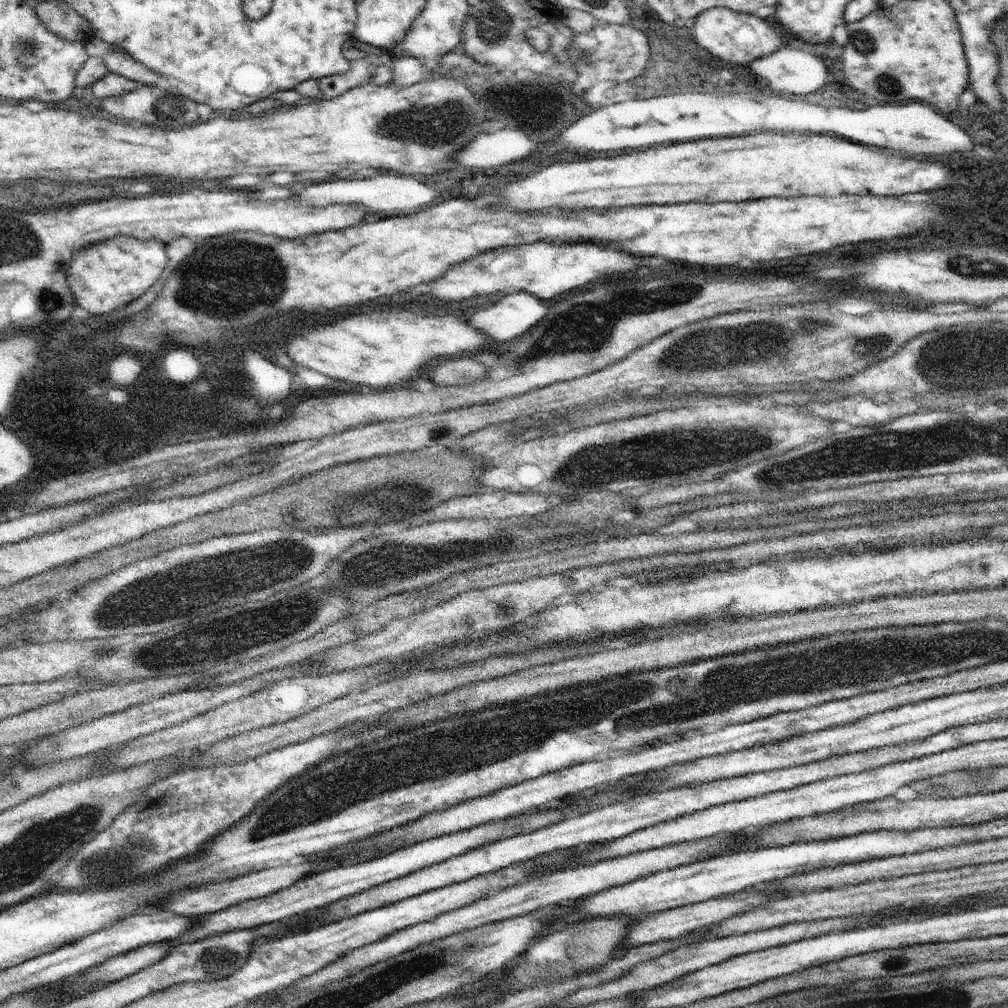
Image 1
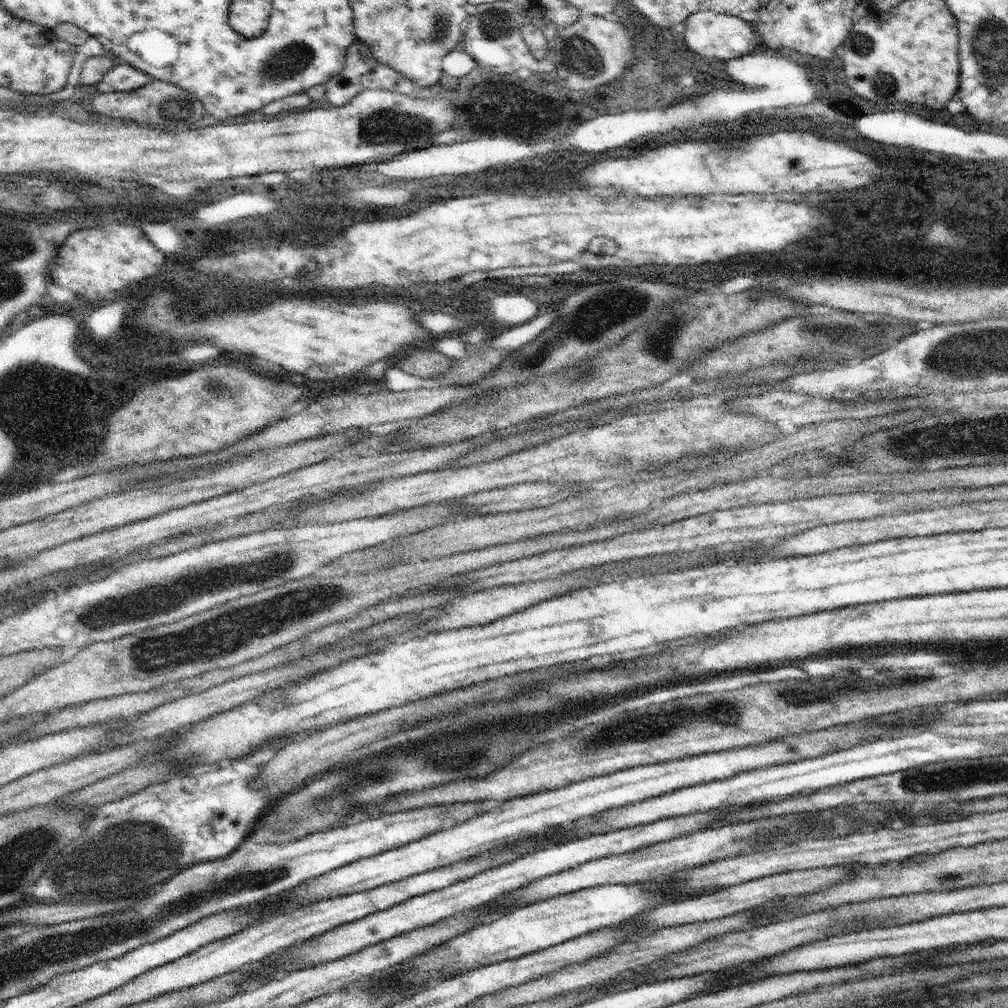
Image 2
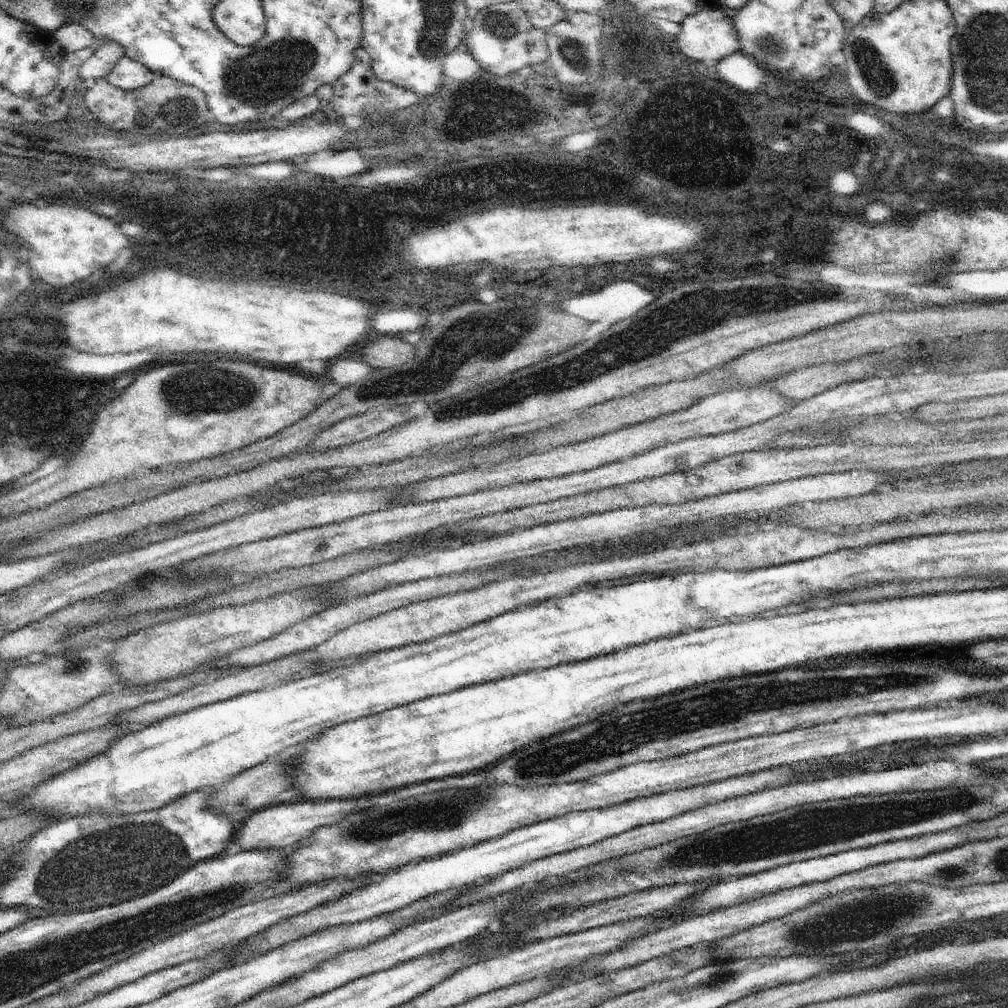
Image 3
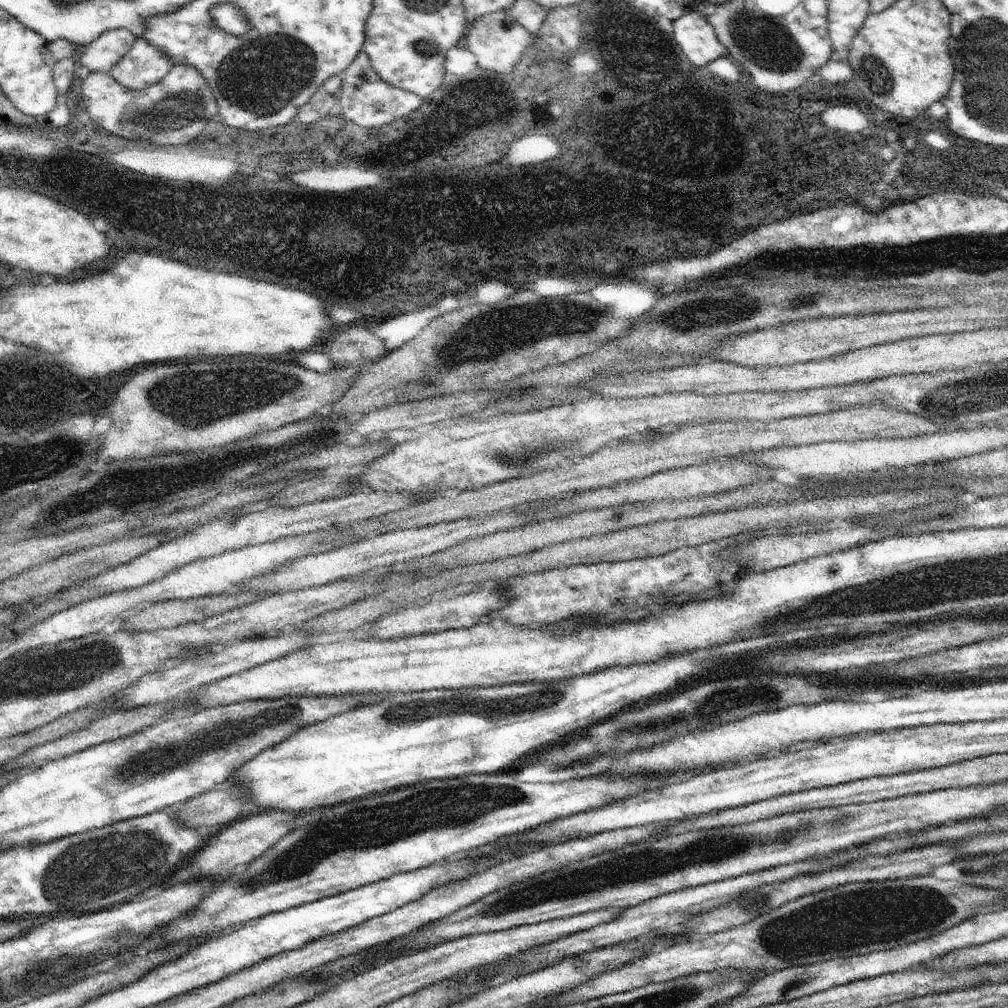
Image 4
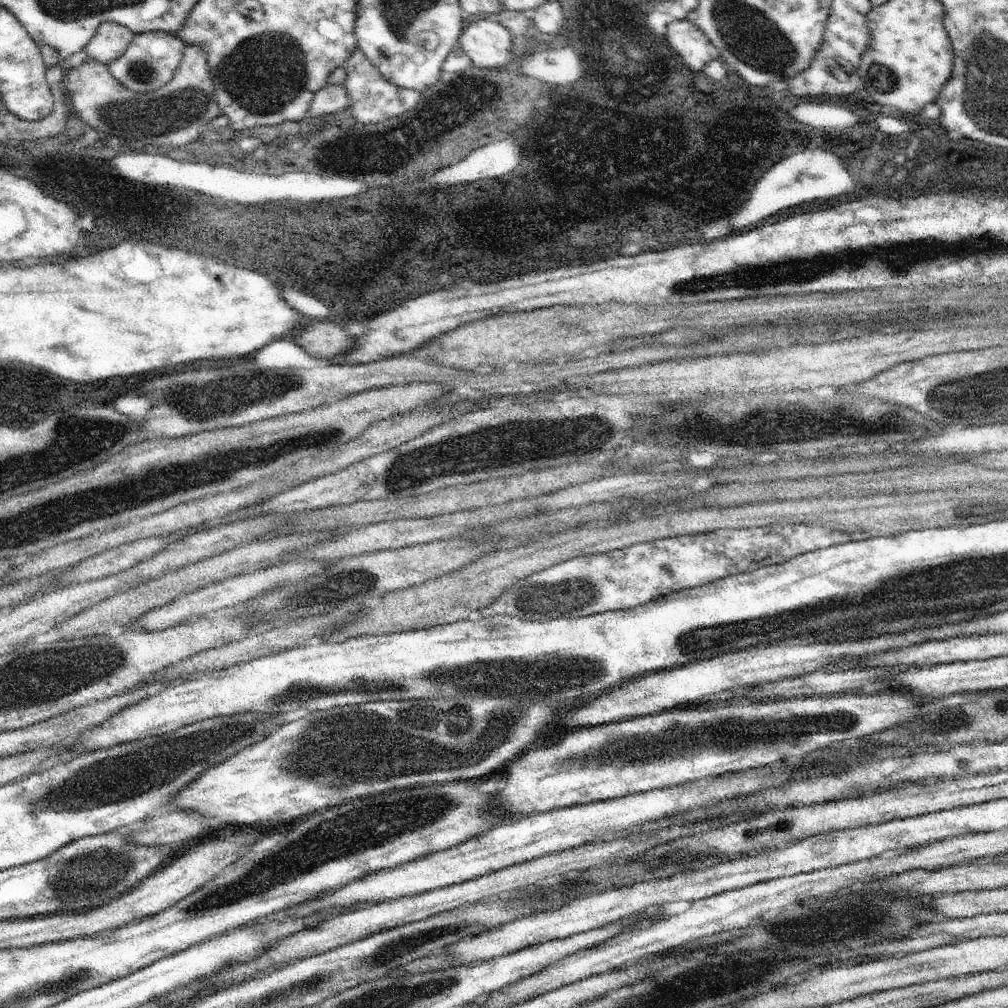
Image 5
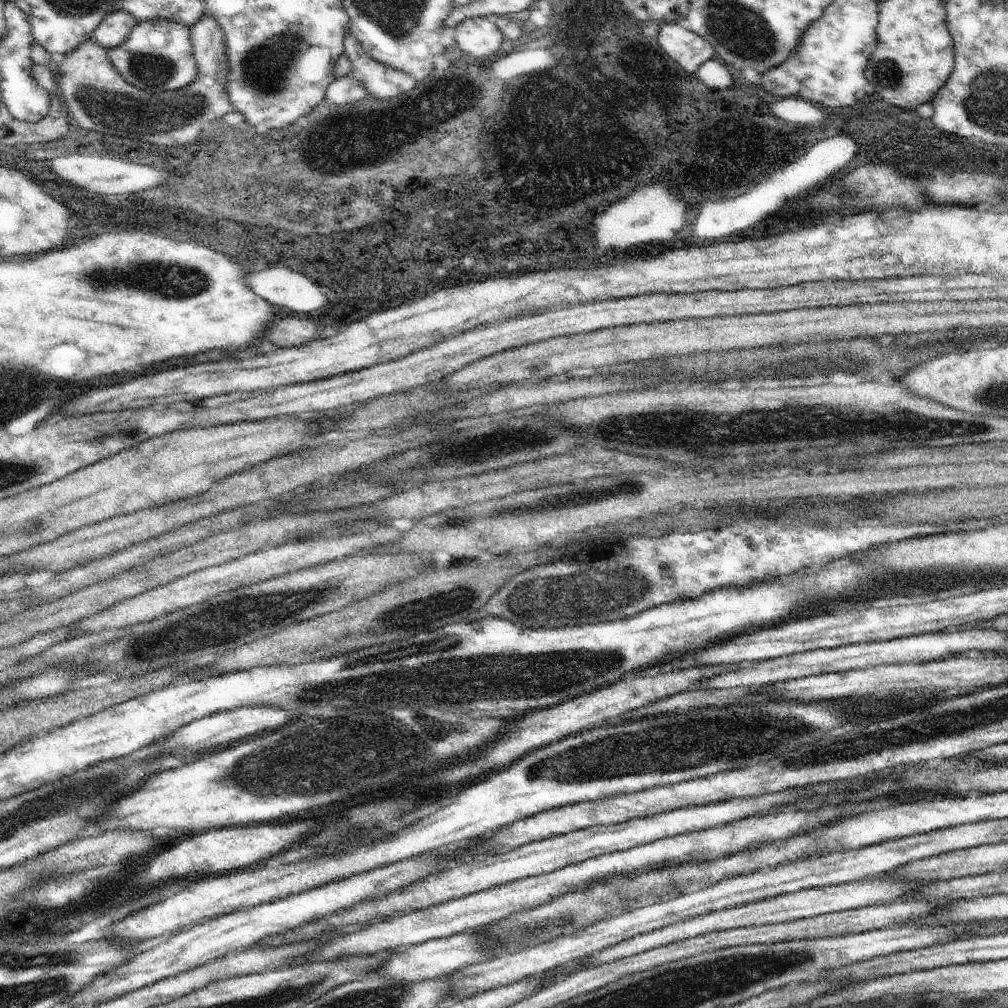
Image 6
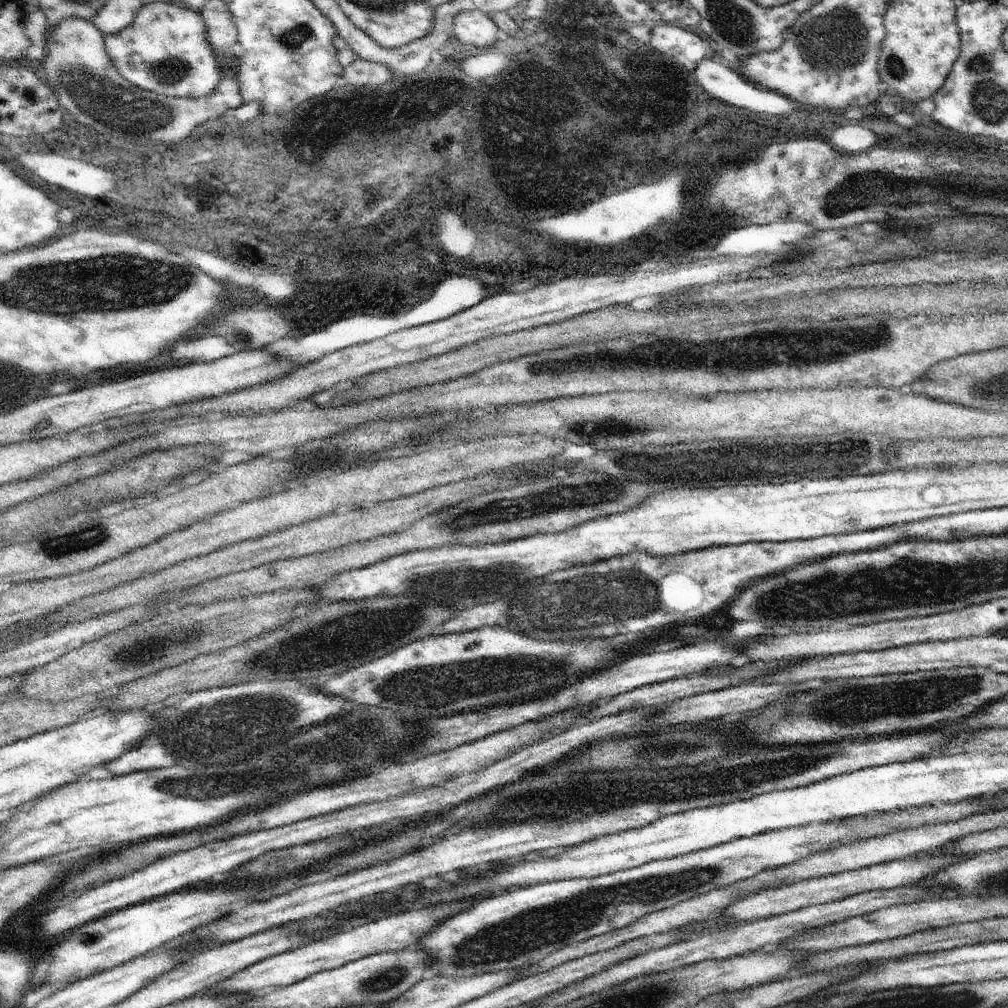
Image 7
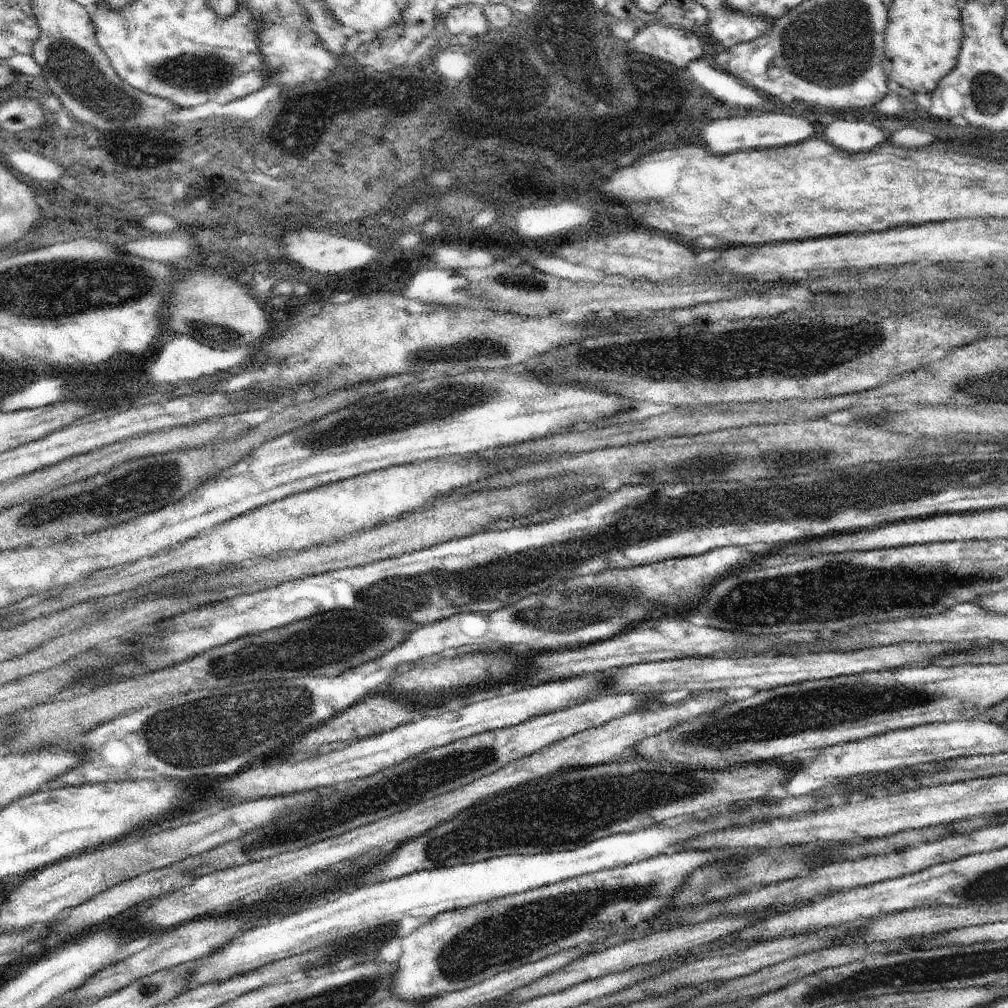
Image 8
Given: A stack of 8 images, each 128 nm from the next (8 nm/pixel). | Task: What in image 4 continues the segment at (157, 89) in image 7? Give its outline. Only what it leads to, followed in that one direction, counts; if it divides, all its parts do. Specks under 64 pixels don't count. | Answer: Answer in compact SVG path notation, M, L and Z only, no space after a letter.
M138 37L109 73L128 90L141 91L164 80L174 65L164 51L156 50L145 38Z

